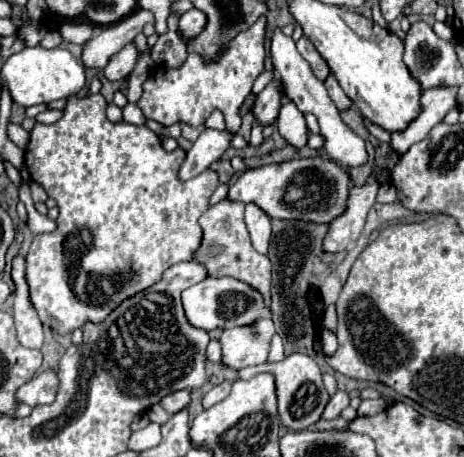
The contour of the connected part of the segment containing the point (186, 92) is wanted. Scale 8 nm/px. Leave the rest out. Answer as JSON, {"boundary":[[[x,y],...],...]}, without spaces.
{"boundary":[[[261,16],[251,28],[239,32],[229,44],[223,46],[221,54],[211,62],[203,60],[201,54],[189,52],[187,60],[179,68],[157,66],[145,82],[143,96],[137,102],[145,118],[157,120],[159,124],[171,126],[175,122],[185,122],[189,126],[201,126],[207,116],[219,108],[225,116],[225,124],[231,132],[237,132],[241,126],[239,108],[247,94],[251,92],[253,80],[263,72],[265,62],[265,26],[267,16]]]}

